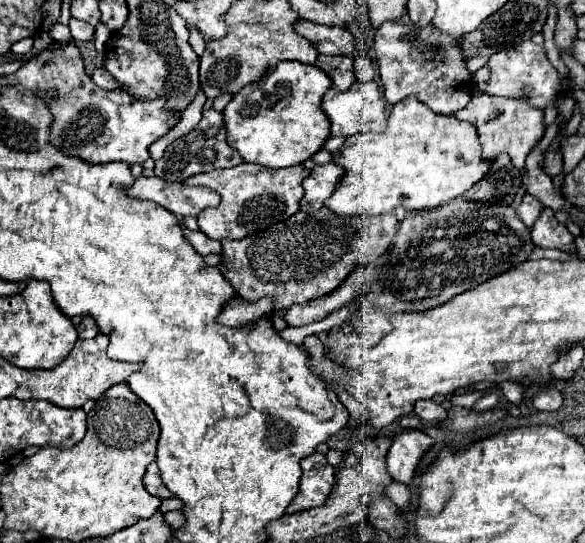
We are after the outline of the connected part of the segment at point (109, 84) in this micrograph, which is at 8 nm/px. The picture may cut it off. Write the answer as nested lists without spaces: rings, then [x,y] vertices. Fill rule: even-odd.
[[[99,68],[93,72],[93,82],[99,86],[99,88],[105,88],[105,90],[117,90],[117,88],[123,88],[105,68]]]

